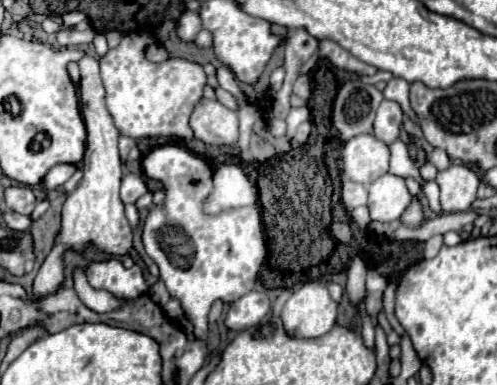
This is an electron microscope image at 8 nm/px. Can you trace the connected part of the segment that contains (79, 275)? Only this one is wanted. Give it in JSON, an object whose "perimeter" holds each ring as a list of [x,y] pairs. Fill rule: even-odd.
{"perimeter":[[[81,269],[73,271],[73,289],[79,295],[79,299],[83,301],[85,307],[89,307],[95,313],[109,313],[113,309],[117,309],[119,305],[123,305],[121,299],[113,297],[107,291],[97,291],[87,283],[87,277]]]}

